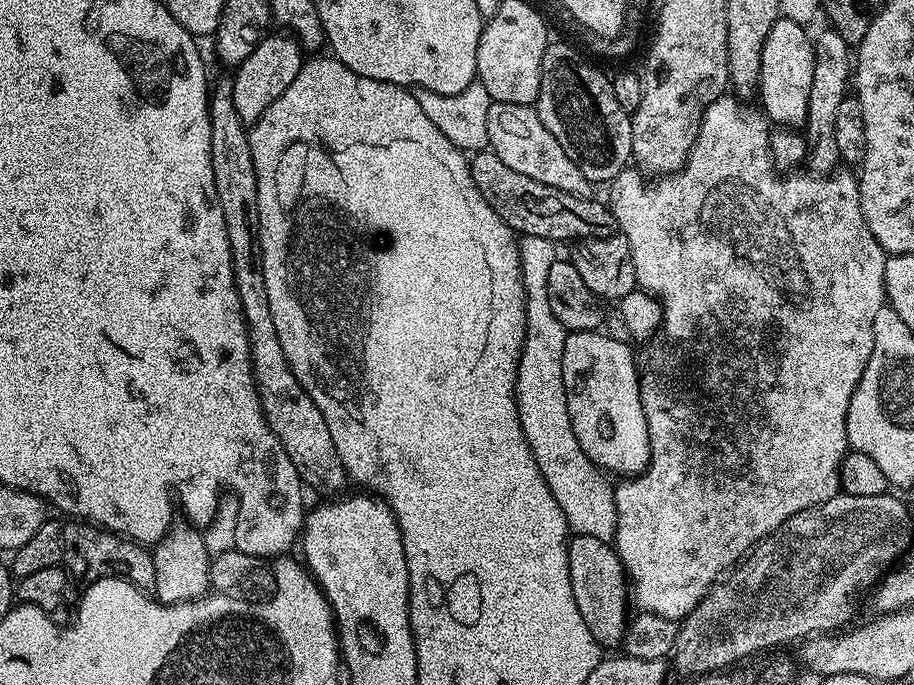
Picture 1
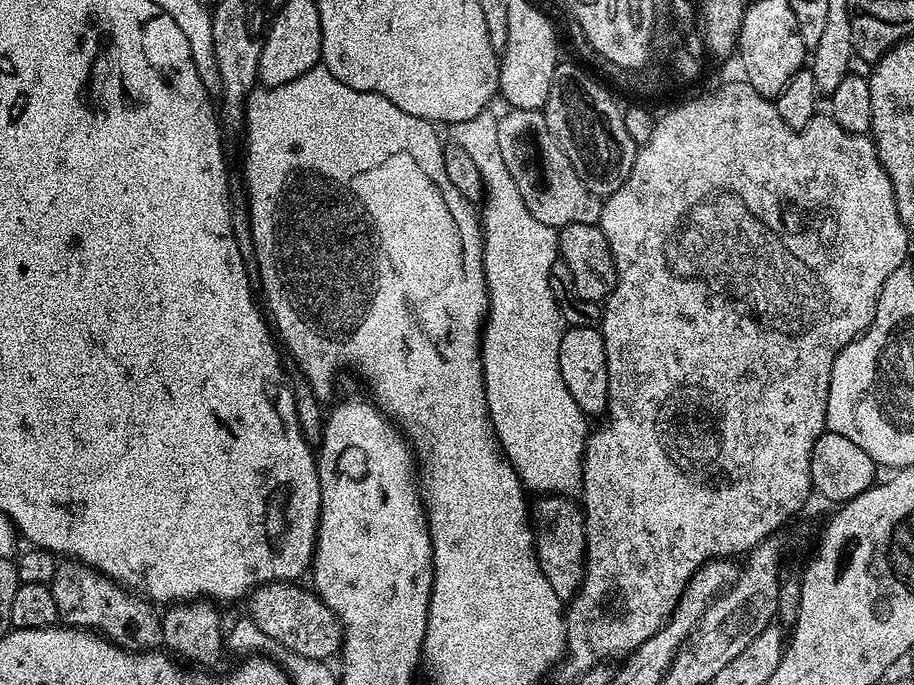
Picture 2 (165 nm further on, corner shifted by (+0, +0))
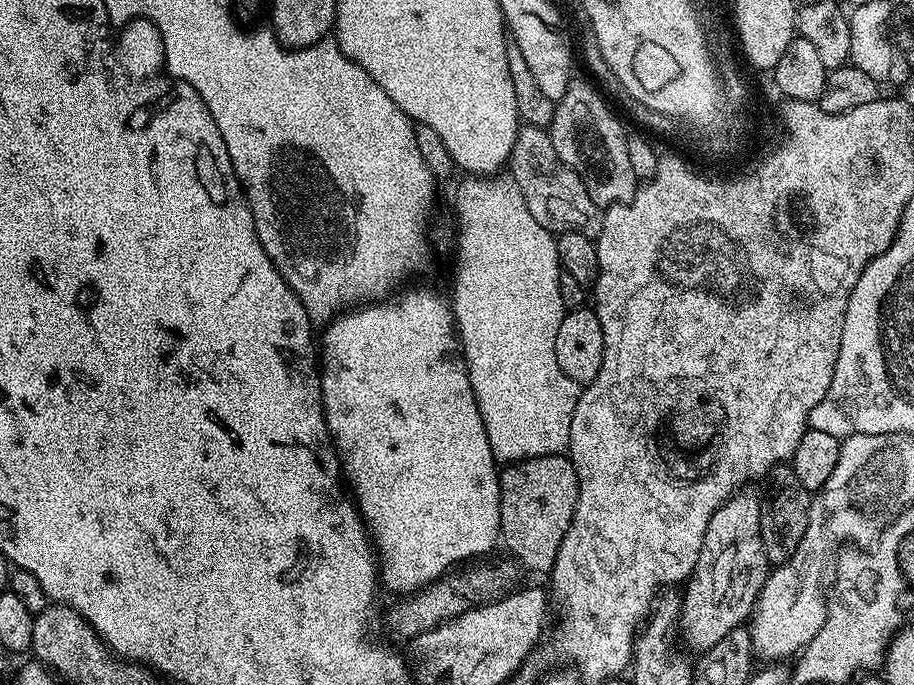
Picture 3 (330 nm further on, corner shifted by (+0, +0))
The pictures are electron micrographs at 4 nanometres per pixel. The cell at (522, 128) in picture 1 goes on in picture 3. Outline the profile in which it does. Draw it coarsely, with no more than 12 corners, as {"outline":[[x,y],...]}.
{"outline":[[521,127],[511,179],[553,234],[599,236],[601,205],[558,158],[549,129]]}

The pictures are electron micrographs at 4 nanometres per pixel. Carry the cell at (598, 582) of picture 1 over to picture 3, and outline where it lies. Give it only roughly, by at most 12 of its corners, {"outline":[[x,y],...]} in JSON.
{"outline":[[567,455],[500,472],[500,534],[551,573],[580,479]]}

